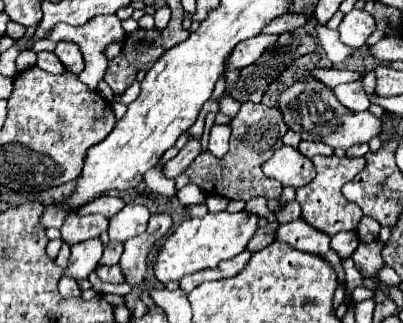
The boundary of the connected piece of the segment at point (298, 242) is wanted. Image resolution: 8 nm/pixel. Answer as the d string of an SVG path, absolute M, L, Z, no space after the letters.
M298 219L298 221L292 221L292 223L286 223L286 225L280 225L278 227L278 235L276 235L276 241L282 241L282 243L288 243L292 245L294 249L300 249L300 251L308 251L308 253L318 253L322 255L324 259L330 259L330 263L336 263L336 271L338 271L338 277L340 281L344 281L344 271L342 271L342 265L340 265L340 257L336 255L336 251L330 247L330 235L306 225L306 221Z

